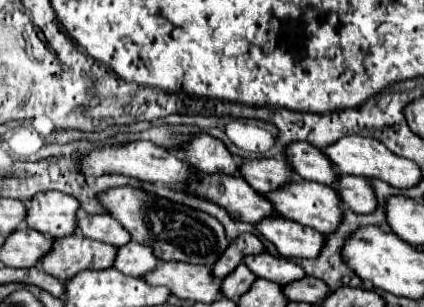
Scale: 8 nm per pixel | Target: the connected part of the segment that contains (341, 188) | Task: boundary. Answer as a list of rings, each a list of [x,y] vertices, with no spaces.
[[[341,174],[339,182],[335,184],[335,190],[339,192],[345,206],[357,214],[371,214],[377,208],[377,196],[367,178]]]

